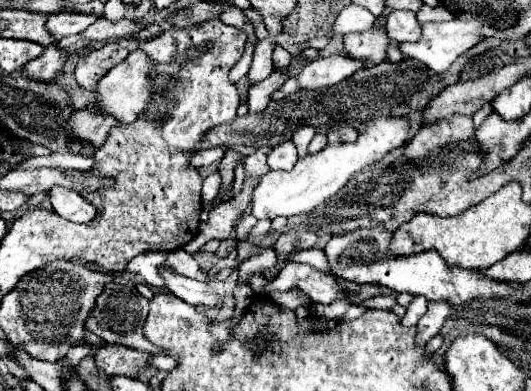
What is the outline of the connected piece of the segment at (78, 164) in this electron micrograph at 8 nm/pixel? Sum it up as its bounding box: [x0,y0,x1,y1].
[18,153,94,170]

